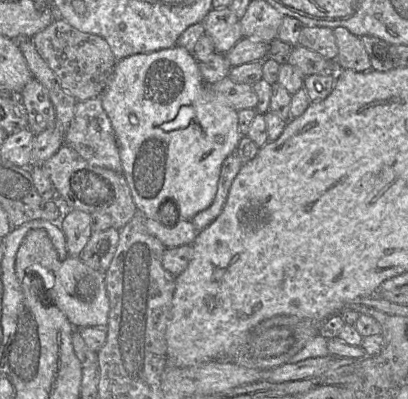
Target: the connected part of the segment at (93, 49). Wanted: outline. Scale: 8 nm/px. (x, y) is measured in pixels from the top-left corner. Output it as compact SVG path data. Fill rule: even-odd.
M56 17L49 26L36 33L31 39L67 93L78 101L101 96L117 62L103 37L82 32L62 18Z

